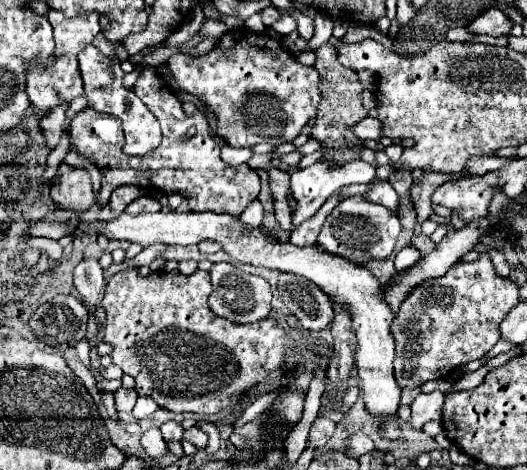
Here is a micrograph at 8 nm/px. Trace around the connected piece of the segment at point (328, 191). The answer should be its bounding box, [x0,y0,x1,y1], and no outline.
[290,159,376,227]

